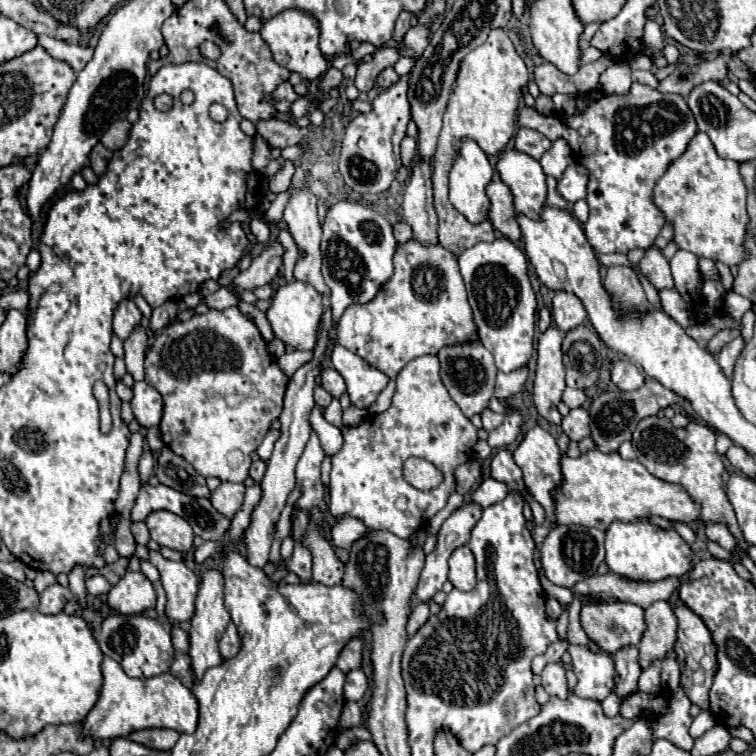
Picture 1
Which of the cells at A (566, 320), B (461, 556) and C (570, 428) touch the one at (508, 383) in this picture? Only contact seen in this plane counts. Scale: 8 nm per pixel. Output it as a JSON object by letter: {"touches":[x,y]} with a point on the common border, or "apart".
{"A":"apart","B":"apart","C":"apart"}

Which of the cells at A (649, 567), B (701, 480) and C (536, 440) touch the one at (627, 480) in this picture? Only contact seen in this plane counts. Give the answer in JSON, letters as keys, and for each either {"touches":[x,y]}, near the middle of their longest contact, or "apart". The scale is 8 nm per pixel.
{"A":{"touches":[623,521]},"B":{"touches":[673,483]},"C":{"touches":[556,487]}}

